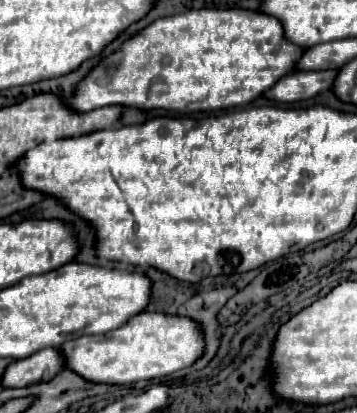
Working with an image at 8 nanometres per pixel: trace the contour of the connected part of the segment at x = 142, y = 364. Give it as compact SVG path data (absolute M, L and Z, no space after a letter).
M146 311L138 315L138 319L130 319L126 327L120 327L118 331L110 331L110 335L90 335L90 337L74 339L70 343L64 343L60 349L66 355L66 365L78 375L82 375L84 379L90 379L96 383L134 383L140 379L166 377L174 371L194 365L206 351L206 339L204 339L202 325L186 315L166 315L166 313Z

